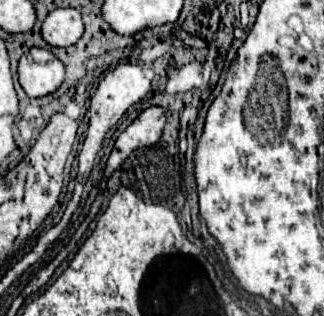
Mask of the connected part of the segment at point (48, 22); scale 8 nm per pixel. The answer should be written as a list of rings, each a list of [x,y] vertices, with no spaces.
[[[57,8],[47,14],[41,34],[51,46],[71,46],[85,32],[81,12],[75,8]]]

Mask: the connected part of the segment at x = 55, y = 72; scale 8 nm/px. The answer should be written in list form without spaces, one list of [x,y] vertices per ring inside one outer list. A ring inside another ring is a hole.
[[[31,48],[19,60],[19,82],[29,98],[41,98],[59,90],[65,80],[63,62],[45,48]]]

